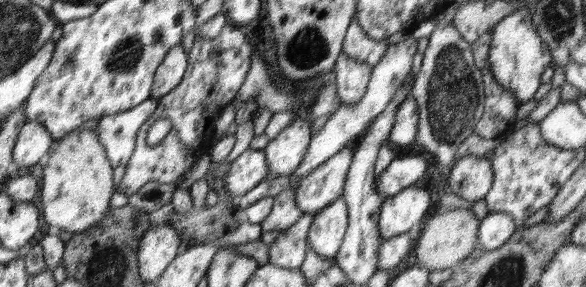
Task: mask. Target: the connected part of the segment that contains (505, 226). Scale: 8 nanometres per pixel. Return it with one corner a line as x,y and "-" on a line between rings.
490,212
481,221
479,229
480,249
492,251
504,245
519,226
509,213

